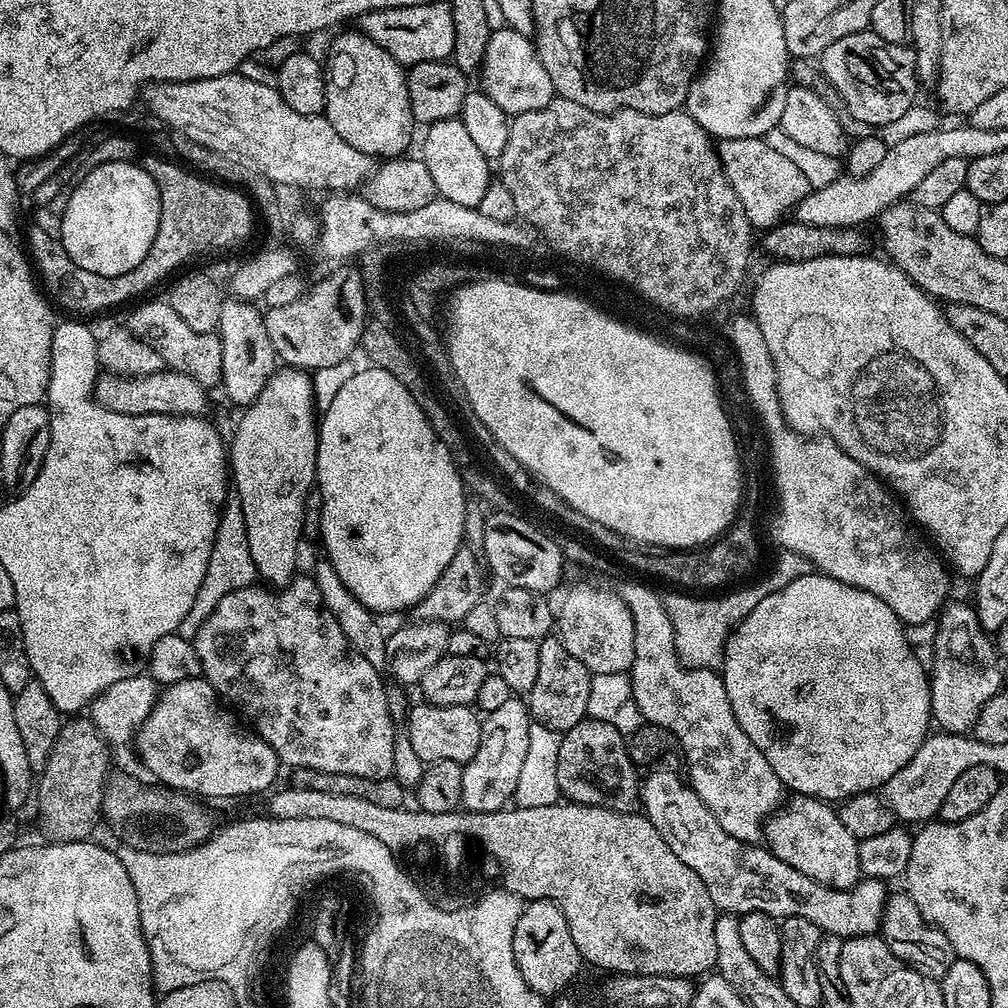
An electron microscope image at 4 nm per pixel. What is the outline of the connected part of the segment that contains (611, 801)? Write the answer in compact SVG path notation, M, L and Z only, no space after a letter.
M586 718L582 722L578 722L578 726L574 726L569 732L563 733L560 737L560 745L558 746L558 786L560 787L560 795L565 801L571 802L572 804L588 804L592 808L608 808L611 812L632 812L637 807L641 785L638 776L636 780L636 772L638 772L638 768L637 765L632 763L632 759L628 753L626 736L614 726L610 726L607 720Z

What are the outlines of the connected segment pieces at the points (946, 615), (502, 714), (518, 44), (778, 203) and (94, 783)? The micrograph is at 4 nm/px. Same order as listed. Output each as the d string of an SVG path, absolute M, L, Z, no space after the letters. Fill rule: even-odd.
M971 603L952 604L939 613L936 627L934 650L936 657L930 664L930 683L932 685L932 719L937 729L953 734L968 734L975 729L978 716L990 698L1001 695L1000 688L1000 660L996 657L996 648L989 633L980 625L980 617Z
M520 698L508 700L506 706L498 706L498 710L483 717L478 754L474 754L470 763L464 765L462 774L460 802L467 811L499 812L512 800L518 786L518 774L522 774L522 762L526 762L529 723L527 703Z
M507 26L491 33L482 65L483 76L483 92L512 118L543 112L554 97L550 74L546 74L546 66L542 66L537 45Z
M763 137L720 140L716 151L728 184L755 229L772 228L786 216L787 211L789 213L800 203L802 182L796 178L796 170L784 168L788 162L786 157L768 146Z
M72 718L72 720L63 725L58 734L58 738L54 742L54 746L50 750L50 758L46 762L43 771L38 774L40 785L35 785L34 800L36 796L36 804L40 807L40 828L45 832L49 841L65 844L66 842L78 842L79 840L87 840L93 834L96 828L96 819L99 821L102 816L102 805L104 803L104 785L110 779L110 771L108 772L108 754L110 747L100 736L99 730L92 724L91 719L76 720L80 718Z

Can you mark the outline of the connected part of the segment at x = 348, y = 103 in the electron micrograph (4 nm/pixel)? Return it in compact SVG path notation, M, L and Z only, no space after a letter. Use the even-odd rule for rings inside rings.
M359 30L344 32L328 48L328 60L324 70L324 85L326 86L326 106L323 115L342 134L354 150L362 150L370 157L400 158L405 155L408 143L412 140L414 121L410 110L410 94L408 93L408 78L405 69L378 42L364 35Z

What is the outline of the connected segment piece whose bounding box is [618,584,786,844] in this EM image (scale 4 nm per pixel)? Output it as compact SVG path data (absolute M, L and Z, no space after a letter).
M624 584L618 591L618 599L634 622L634 658L630 669L632 703L647 723L664 728L672 735L678 748L680 744L684 751L684 764L688 767L687 783L696 791L710 814L718 818L718 826L742 842L760 844L766 836L768 818L785 803L786 792L778 774L774 774L770 762L766 762L762 750L758 750L758 746L746 738L746 730L738 726L738 718L734 718L734 710L726 694L723 675L710 668L688 668L681 662L675 648L674 626L661 594L644 584Z

